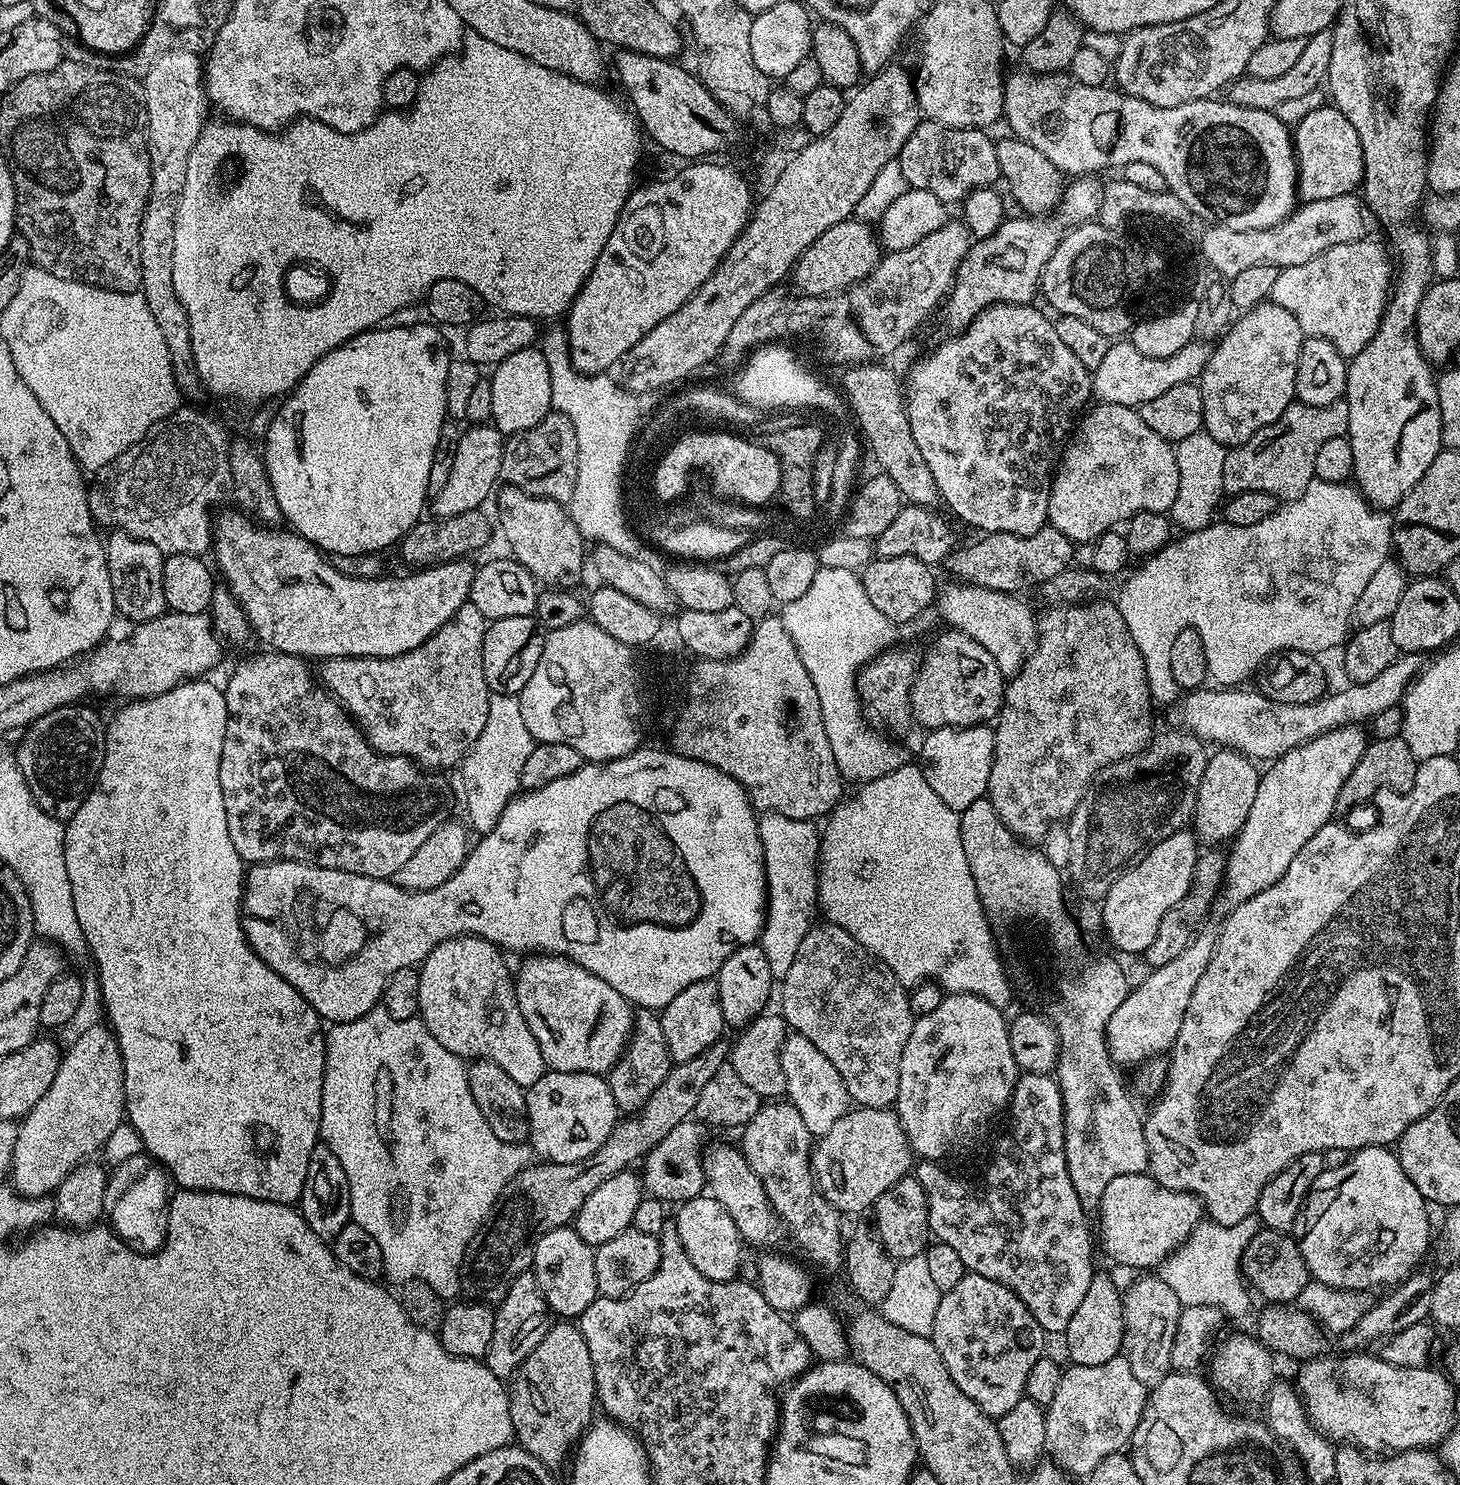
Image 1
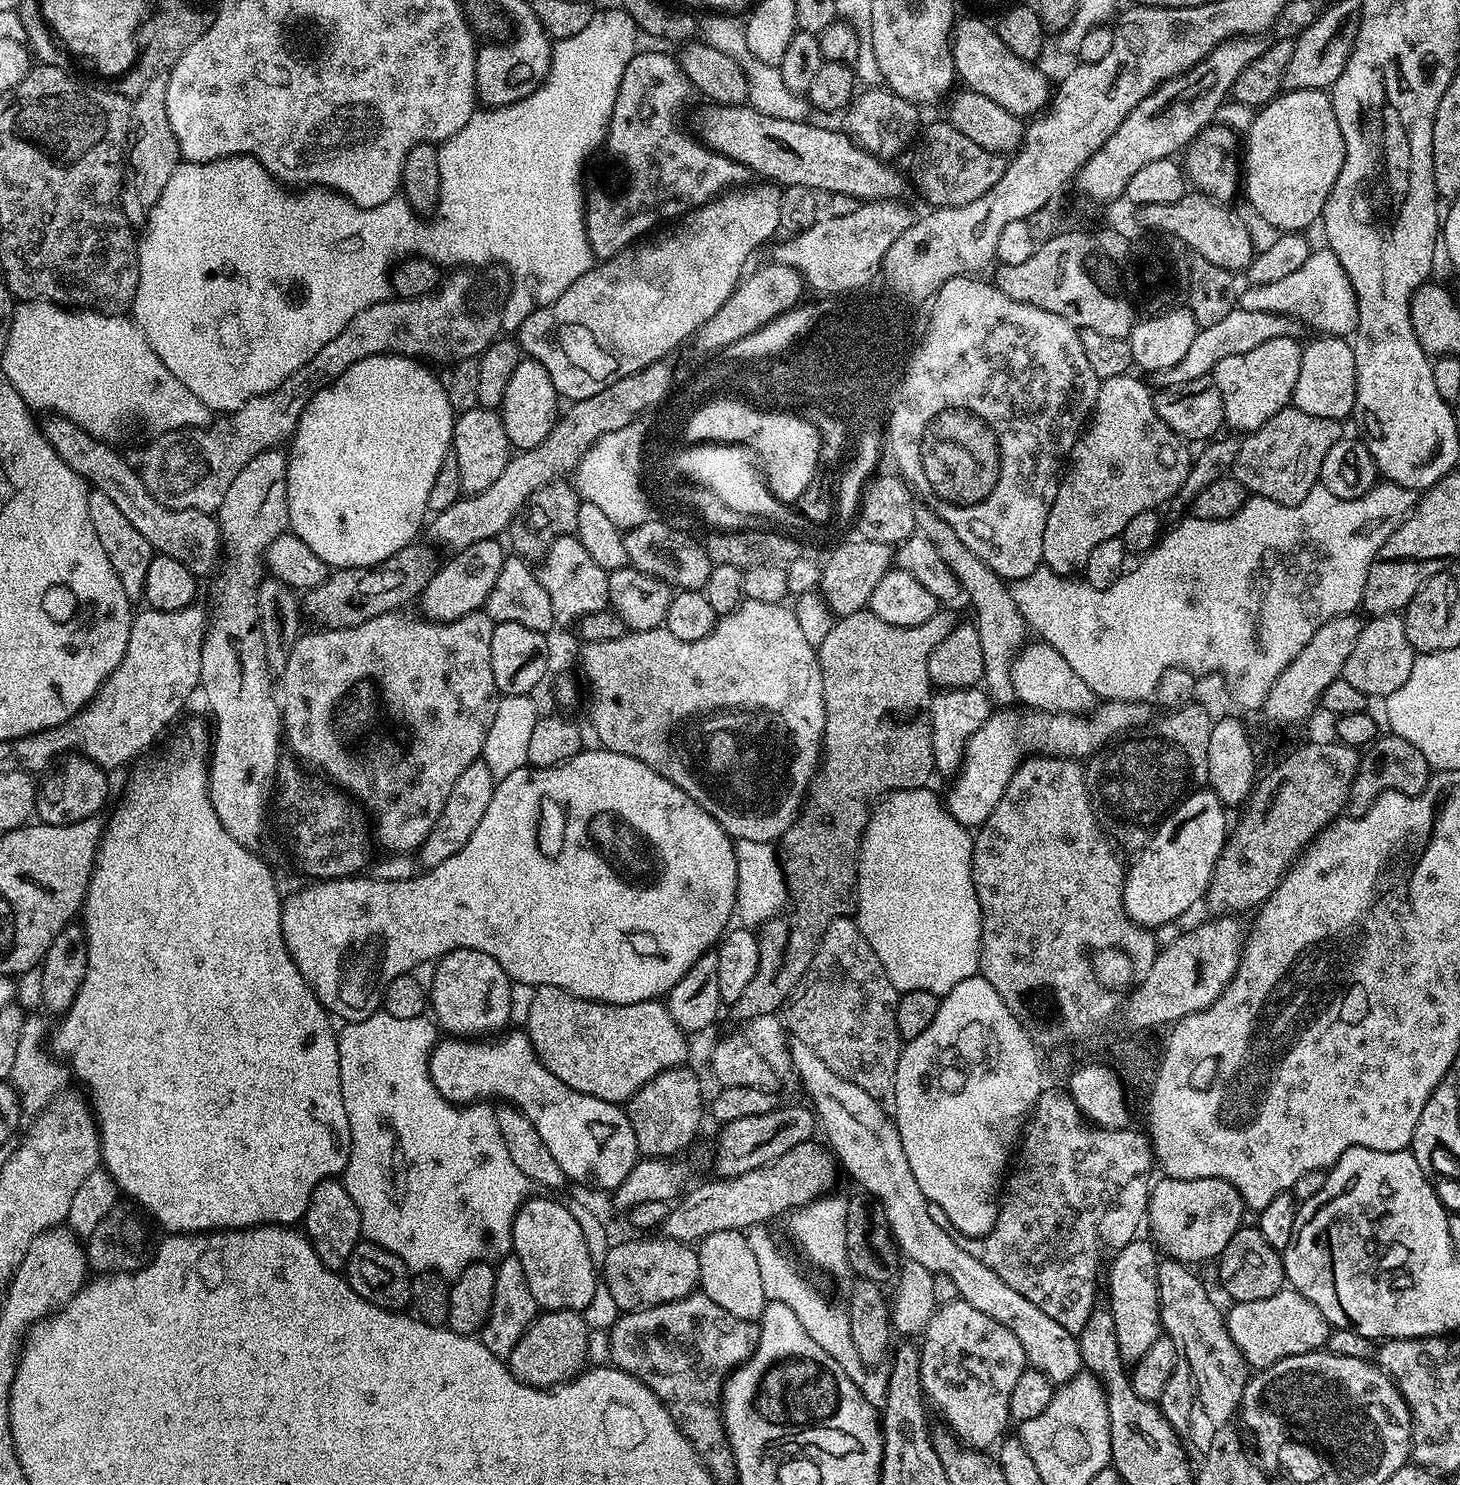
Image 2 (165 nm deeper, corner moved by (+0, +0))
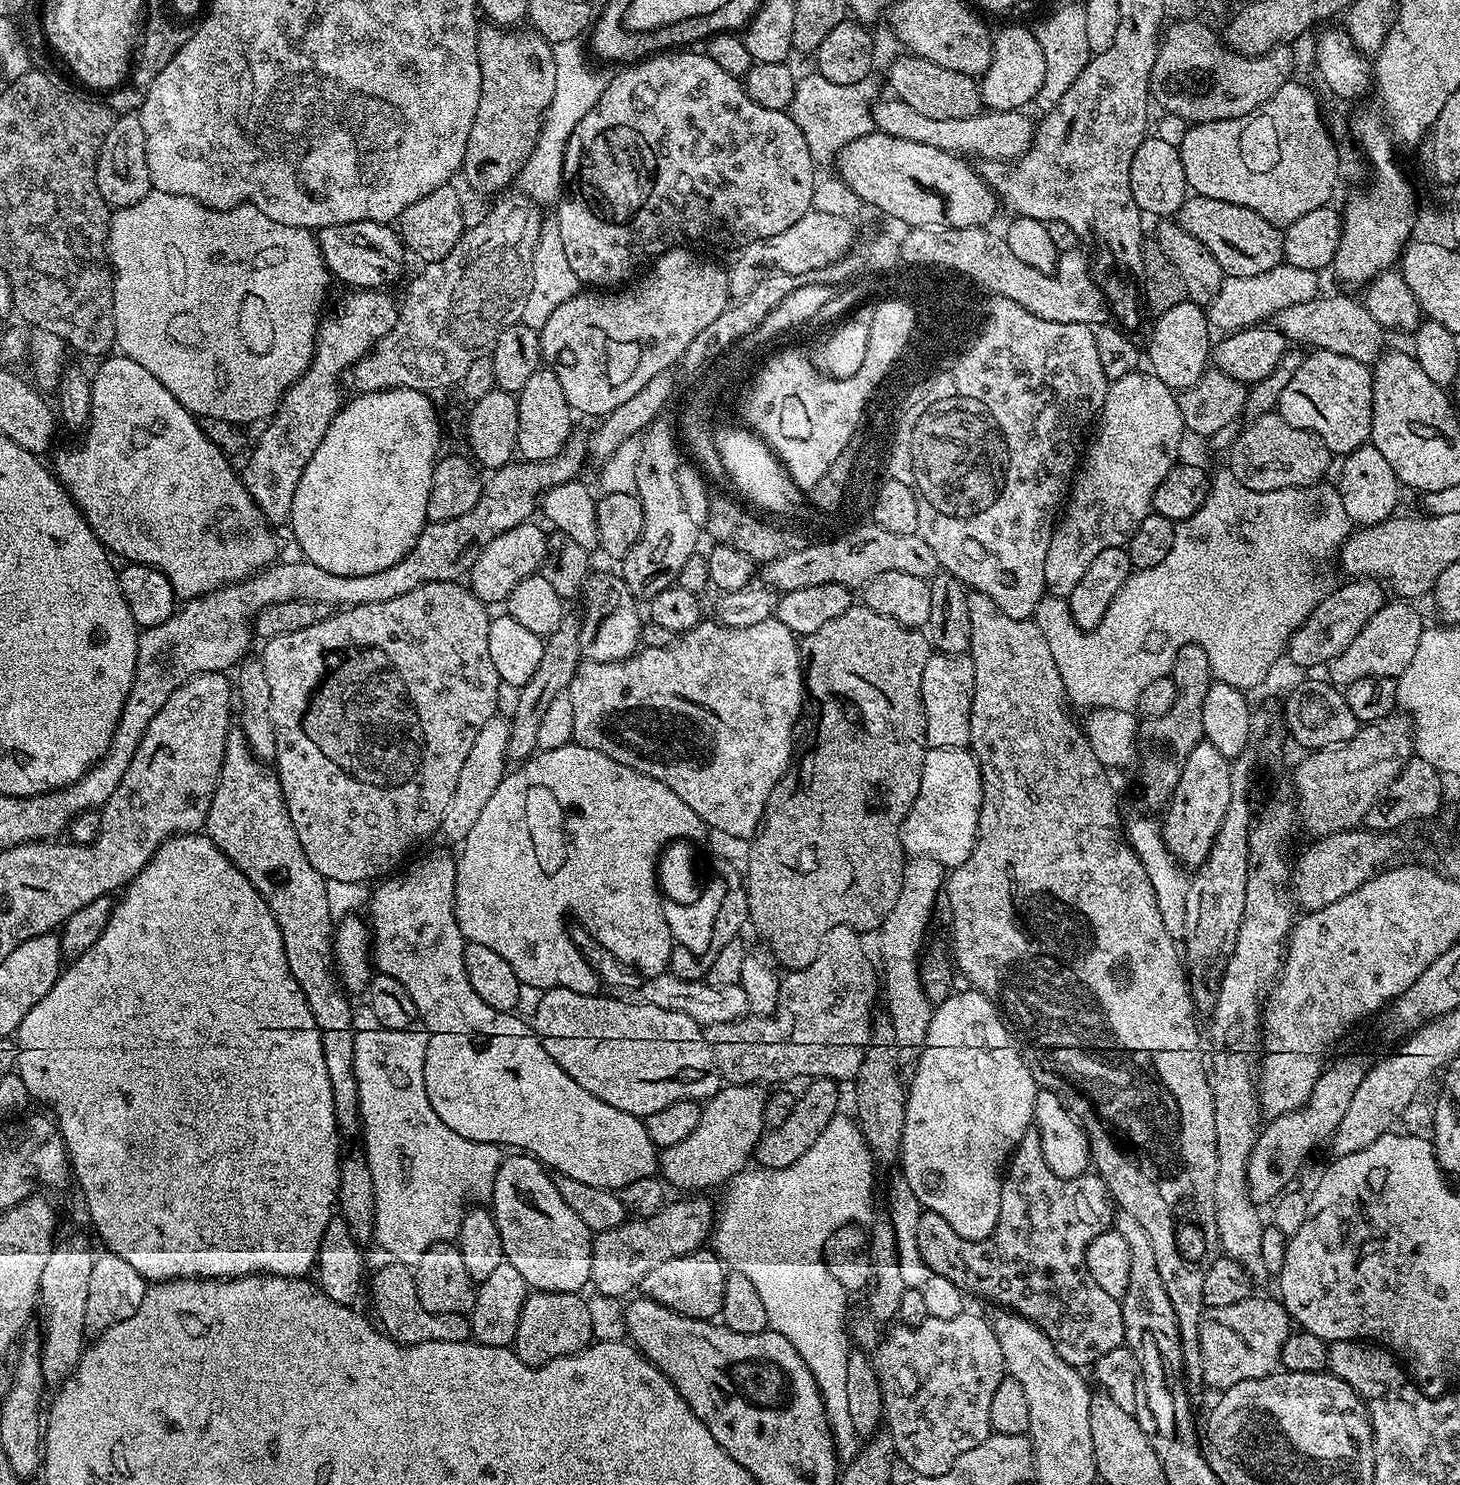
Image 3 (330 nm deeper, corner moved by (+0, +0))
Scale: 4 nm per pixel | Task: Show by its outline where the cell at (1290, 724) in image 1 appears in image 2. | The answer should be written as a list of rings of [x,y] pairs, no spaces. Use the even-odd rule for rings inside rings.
[[[1109,700],[1087,714],[1035,710],[993,711],[988,720],[982,722],[978,730],[974,730],[964,748],[964,760],[960,763],[960,770],[951,777],[948,800],[946,796],[948,813],[965,828],[975,829],[987,822],[994,806],[1002,802],[1002,794],[1015,774],[1016,767],[1029,754],[1091,757],[1113,738],[1147,725],[1150,720],[1148,706],[1147,703],[1135,700]]]

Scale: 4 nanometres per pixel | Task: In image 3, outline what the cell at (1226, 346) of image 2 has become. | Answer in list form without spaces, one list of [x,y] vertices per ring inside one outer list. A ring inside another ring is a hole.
[[[1317,294],[1313,300],[1303,300],[1295,306],[1286,306],[1286,310],[1278,310],[1274,326],[1293,345],[1303,346],[1308,350],[1330,350],[1334,354],[1346,354],[1363,364],[1375,365],[1386,348],[1385,329],[1374,322],[1370,310],[1366,310],[1359,299],[1324,295]]]

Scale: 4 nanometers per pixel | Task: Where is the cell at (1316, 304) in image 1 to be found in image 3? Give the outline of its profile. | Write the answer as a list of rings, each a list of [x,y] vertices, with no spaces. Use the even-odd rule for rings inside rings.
[[[1282,263],[1266,274],[1253,276],[1225,276],[1222,290],[1214,297],[1214,302],[1206,306],[1208,323],[1213,329],[1221,328],[1221,333],[1240,332],[1244,328],[1255,328],[1267,318],[1274,318],[1278,310],[1295,306],[1303,300],[1313,300],[1321,291],[1317,273],[1298,270],[1298,266]]]

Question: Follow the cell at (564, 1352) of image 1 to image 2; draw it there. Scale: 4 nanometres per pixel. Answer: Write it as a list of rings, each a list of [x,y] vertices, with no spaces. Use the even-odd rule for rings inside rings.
[[[541,1311],[531,1326],[518,1338],[518,1346],[506,1357],[513,1376],[531,1388],[553,1389],[566,1380],[573,1380],[585,1371],[588,1360],[588,1323],[579,1312]]]

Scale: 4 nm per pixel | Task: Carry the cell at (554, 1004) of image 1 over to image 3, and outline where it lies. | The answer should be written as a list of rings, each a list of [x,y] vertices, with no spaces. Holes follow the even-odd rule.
[[[549,988],[541,995],[544,997],[537,1002],[536,1013],[530,1016],[530,1023],[537,1038],[542,1042],[546,1054],[550,1054],[550,1058],[554,1058],[554,1062],[558,1062],[558,1066],[562,1066],[562,1070],[566,1070],[566,1074],[570,1074],[570,1078],[574,1078],[574,1082],[578,1082],[578,1086],[582,1086],[582,1090],[590,1090],[590,1094],[594,1094],[594,1098],[602,1098],[602,1102],[606,1102],[618,1110],[626,1110],[626,1114],[641,1118],[653,1116],[658,1110],[666,1110],[666,1106],[670,1106],[674,1102],[683,1100],[706,1102],[715,1092],[720,1091],[722,1077],[716,1065],[716,1059],[704,1037],[704,1028],[696,1024],[694,1018],[674,1010],[662,1010],[658,1006],[650,1006],[647,1002],[627,1004],[624,1000],[615,1000],[612,996],[600,995],[587,996],[565,988]]]

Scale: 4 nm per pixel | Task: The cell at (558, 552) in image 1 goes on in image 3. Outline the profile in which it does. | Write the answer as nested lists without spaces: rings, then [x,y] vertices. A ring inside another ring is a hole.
[[[593,571],[584,581],[583,598],[584,616],[580,620],[580,655],[583,659],[624,660],[641,647],[642,608],[619,575]]]

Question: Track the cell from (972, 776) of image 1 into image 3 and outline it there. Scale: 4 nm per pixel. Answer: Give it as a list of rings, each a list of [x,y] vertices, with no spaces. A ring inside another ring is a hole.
[[[934,654],[922,670],[922,702],[926,714],[926,738],[933,748],[968,748],[970,706],[974,698],[974,662],[971,655]]]

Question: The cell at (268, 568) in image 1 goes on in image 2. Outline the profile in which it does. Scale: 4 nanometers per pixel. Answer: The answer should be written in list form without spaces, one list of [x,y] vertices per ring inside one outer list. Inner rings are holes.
[[[499,539],[474,542],[474,546],[466,546],[466,550],[448,558],[444,568],[437,567],[418,597],[419,611],[427,619],[437,622],[457,620],[471,612],[481,611],[490,590],[494,590],[494,582],[498,582],[498,574],[502,574],[506,548],[504,552],[500,543]]]

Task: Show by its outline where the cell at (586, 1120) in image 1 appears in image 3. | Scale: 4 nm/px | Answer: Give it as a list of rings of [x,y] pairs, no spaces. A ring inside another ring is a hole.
[[[436,852],[433,856],[424,856],[417,864],[409,863],[403,870],[381,879],[370,892],[370,899],[366,905],[366,912],[372,915],[370,919],[370,956],[374,961],[377,973],[398,978],[402,986],[406,986],[410,998],[414,998],[416,1015],[422,1021],[423,1027],[428,1034],[428,1045],[426,1046],[426,1062],[424,1063],[424,1085],[426,1086],[426,1098],[430,1098],[430,1106],[434,1106],[434,1114],[454,1130],[454,1134],[462,1134],[462,1138],[470,1138],[474,1142],[486,1142],[487,1144],[498,1144],[507,1146],[512,1150],[534,1156],[541,1164],[547,1166],[553,1173],[570,1178],[578,1178],[578,1182],[586,1182],[586,1186],[598,1186],[599,1188],[610,1188],[618,1190],[637,1178],[657,1175],[658,1172],[658,1148],[653,1144],[650,1134],[646,1130],[644,1120],[638,1116],[626,1114],[626,1110],[618,1110],[602,1098],[594,1098],[590,1090],[582,1090],[550,1054],[542,1046],[536,1033],[527,1019],[519,1020],[512,1012],[499,1012],[494,1006],[486,1006],[478,994],[474,994],[474,986],[470,986],[470,978],[466,974],[466,962],[464,961],[465,939],[462,930],[456,921],[456,899],[454,898],[454,886],[456,885],[456,861],[444,852]]]

